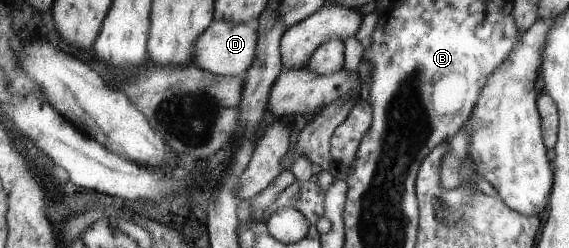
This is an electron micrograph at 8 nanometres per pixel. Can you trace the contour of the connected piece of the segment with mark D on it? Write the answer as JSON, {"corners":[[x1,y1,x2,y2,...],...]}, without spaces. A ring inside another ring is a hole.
{"corners":[[215,19,198,37,196,41,196,51,194,51,194,64,200,69,204,69,216,76,238,76,244,75,253,65,253,61,258,55,257,23,237,23,236,21,226,21,226,19]]}

